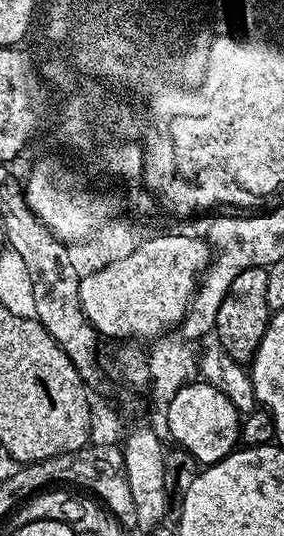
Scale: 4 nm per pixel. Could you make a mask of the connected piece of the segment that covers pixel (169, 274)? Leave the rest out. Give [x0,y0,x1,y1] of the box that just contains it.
[80,235,210,342]

